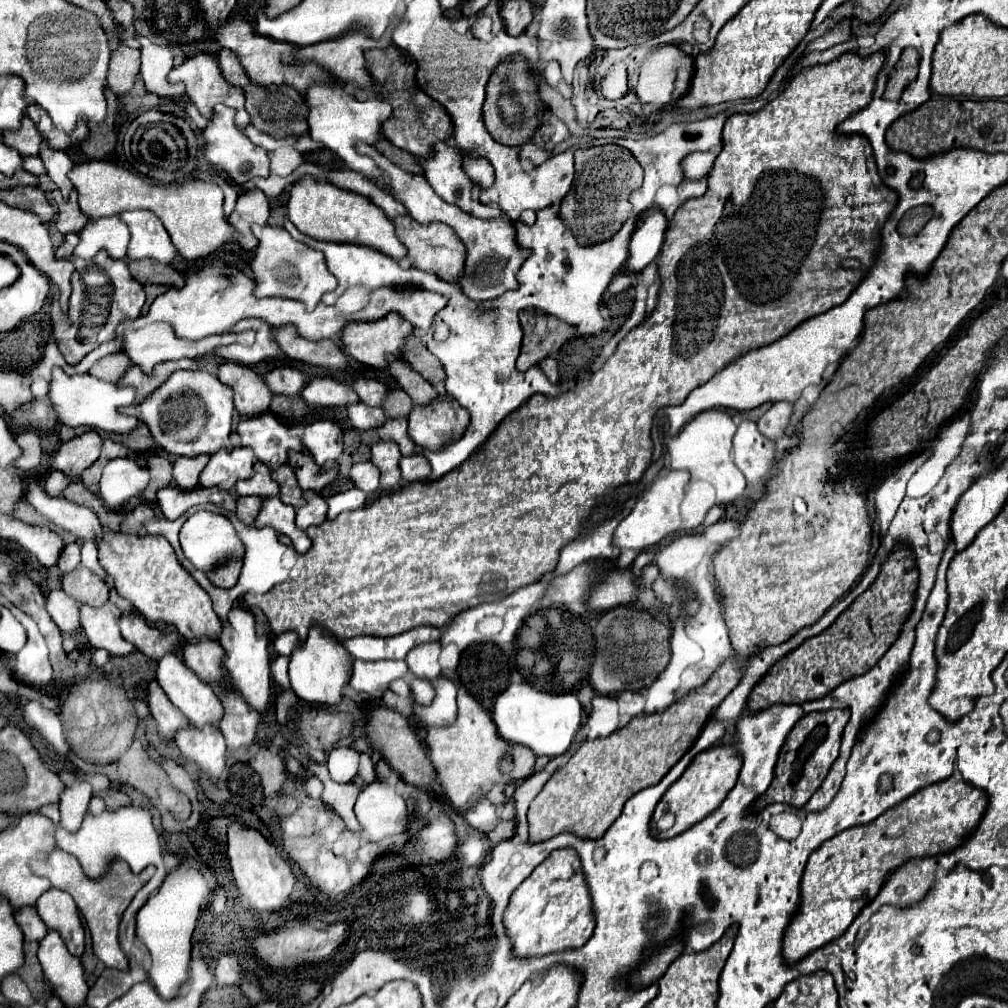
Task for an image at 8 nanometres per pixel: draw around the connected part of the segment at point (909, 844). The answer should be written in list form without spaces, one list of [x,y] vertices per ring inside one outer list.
[[[956,771],[936,785],[918,789],[916,795],[888,809],[872,823],[850,827],[822,843],[822,847],[810,855],[804,871],[802,905],[786,929],[784,957],[792,963],[838,939],[860,909],[880,893],[884,881],[896,867],[914,857],[934,857],[960,847],[964,839],[976,831],[986,807],[988,793],[968,785]]]

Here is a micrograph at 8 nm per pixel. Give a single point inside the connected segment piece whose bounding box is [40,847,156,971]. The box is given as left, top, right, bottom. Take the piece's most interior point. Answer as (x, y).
(102, 901)

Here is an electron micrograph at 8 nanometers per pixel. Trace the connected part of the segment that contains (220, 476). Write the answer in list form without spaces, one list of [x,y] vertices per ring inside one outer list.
[[[234,447],[232,451],[220,449],[214,453],[200,473],[200,487],[218,487],[232,489],[236,481],[252,477],[254,469],[254,453],[248,447]]]

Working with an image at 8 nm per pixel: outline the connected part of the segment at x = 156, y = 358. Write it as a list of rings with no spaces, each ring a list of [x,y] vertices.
[[[152,323],[152,325],[144,325],[144,327],[126,327],[124,333],[124,343],[122,343],[122,353],[126,353],[126,357],[130,359],[132,365],[138,365],[144,373],[152,373],[152,367],[164,361],[178,361],[182,357],[200,357],[206,353],[212,353],[216,347],[220,345],[230,345],[234,341],[242,341],[242,335],[234,335],[234,333],[222,333],[222,335],[208,335],[204,339],[198,341],[186,341],[186,339],[178,339],[174,335],[174,329],[168,327],[166,323]]]

